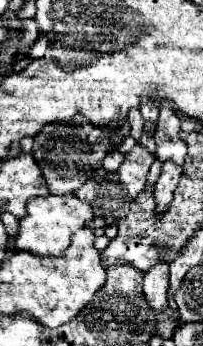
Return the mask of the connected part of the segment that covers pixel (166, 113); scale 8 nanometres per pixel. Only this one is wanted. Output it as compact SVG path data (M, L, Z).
M163 103L159 119L157 119L157 129L155 129L155 157L163 161L173 161L175 165L183 165L185 155L187 155L187 145L179 137L179 125L181 119L171 107L171 103Z

